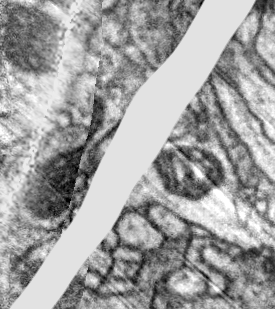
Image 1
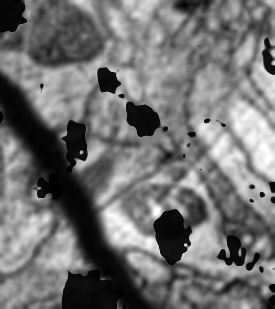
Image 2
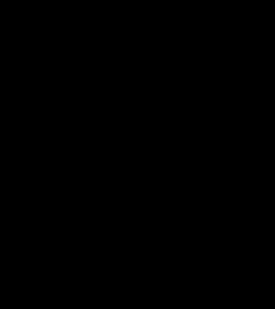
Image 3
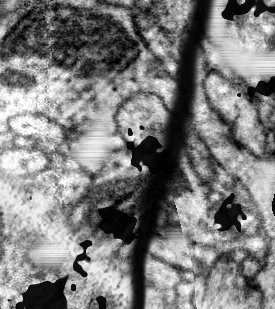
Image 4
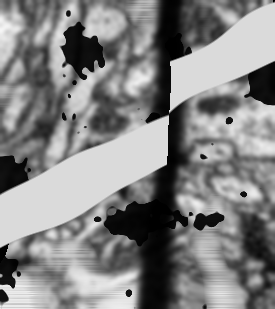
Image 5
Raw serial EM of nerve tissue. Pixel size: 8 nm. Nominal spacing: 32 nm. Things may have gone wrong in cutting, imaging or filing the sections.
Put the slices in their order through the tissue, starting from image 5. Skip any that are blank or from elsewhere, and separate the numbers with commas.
5, 4, 2, 1

